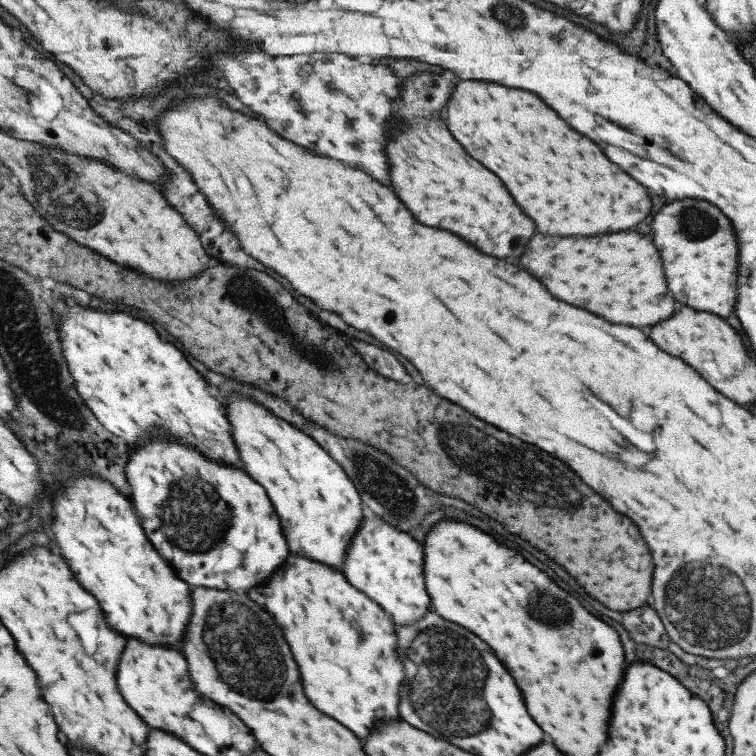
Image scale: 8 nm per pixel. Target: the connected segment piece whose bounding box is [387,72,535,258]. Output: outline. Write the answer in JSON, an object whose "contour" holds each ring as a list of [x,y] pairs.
{"contour":[[[429,72],[419,73],[417,77],[423,81],[425,88],[415,90],[416,76],[407,77],[403,81],[401,97],[397,101],[397,113],[395,113],[397,127],[393,129],[393,137],[387,143],[391,182],[395,192],[401,196],[401,200],[405,200],[405,204],[409,204],[409,208],[413,208],[413,214],[425,226],[457,232],[459,236],[465,236],[465,240],[473,240],[477,248],[481,248],[483,252],[489,252],[491,256],[519,258],[525,252],[525,246],[529,244],[535,232],[533,220],[523,214],[523,210],[517,206],[517,202],[513,200],[511,192],[505,188],[501,178],[491,170],[487,170],[481,162],[471,158],[465,152],[465,148],[451,136],[447,122],[441,118],[441,112],[449,102],[455,82]]]}

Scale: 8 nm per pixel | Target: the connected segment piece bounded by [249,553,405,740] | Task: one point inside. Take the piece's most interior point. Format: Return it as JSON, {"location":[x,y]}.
{"location":[345,642]}

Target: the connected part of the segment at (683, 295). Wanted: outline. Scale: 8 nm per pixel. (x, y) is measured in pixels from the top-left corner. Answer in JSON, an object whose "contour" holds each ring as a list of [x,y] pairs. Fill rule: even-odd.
{"contour":[[[697,199],[673,200],[653,216],[650,236],[661,252],[665,280],[669,280],[669,292],[673,292],[677,302],[719,317],[733,312],[737,278],[735,236],[729,220],[715,206]]]}

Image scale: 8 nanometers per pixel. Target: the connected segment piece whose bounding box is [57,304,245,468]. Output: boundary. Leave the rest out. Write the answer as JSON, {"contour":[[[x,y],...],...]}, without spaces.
{"contour":[[[67,304],[59,306],[59,338],[61,338],[61,346],[63,346],[63,352],[65,352],[65,358],[67,358],[67,364],[69,364],[69,370],[71,370],[73,378],[75,378],[74,382],[76,383],[77,390],[80,392],[81,398],[85,400],[88,404],[89,408],[93,408],[93,414],[101,421],[101,424],[105,425],[105,428],[108,428],[109,431],[113,432],[113,434],[124,438],[129,444],[133,446],[141,445],[141,443],[147,443],[147,438],[149,436],[149,429],[151,427],[157,427],[157,431],[159,433],[173,434],[173,439],[175,441],[179,441],[179,436],[183,438],[183,443],[187,443],[187,445],[193,446],[193,444],[197,444],[197,448],[201,450],[201,452],[205,452],[205,454],[209,454],[213,461],[223,461],[223,463],[235,464],[235,467],[243,467],[245,468],[245,464],[243,464],[243,460],[239,458],[239,450],[237,450],[237,444],[235,444],[235,440],[233,440],[233,426],[231,426],[231,422],[229,422],[228,412],[226,410],[226,406],[223,402],[219,402],[215,396],[211,396],[209,392],[207,392],[207,386],[205,386],[205,377],[201,376],[199,372],[197,372],[196,364],[199,363],[195,360],[195,368],[191,366],[191,362],[187,360],[187,356],[177,348],[177,346],[173,346],[171,342],[163,342],[161,340],[161,336],[159,336],[159,332],[153,328],[153,324],[149,324],[149,322],[145,322],[145,320],[139,320],[139,318],[135,318],[135,316],[131,316],[131,314],[125,314],[125,312],[109,312],[109,314],[105,314],[105,312],[101,312],[100,310],[89,310],[89,308],[85,308],[79,304]]]}

